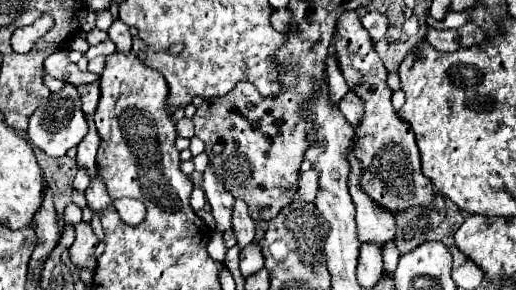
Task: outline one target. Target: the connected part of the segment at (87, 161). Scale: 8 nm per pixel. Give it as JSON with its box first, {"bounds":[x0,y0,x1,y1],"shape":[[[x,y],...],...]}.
{"bounds":[77,120,99,178],"shape":[[[87,120],[87,124],[89,124],[89,132],[77,146],[77,166],[79,170],[85,170],[89,178],[93,178],[95,176],[95,154],[99,148],[99,134],[95,130],[93,120]]]}

